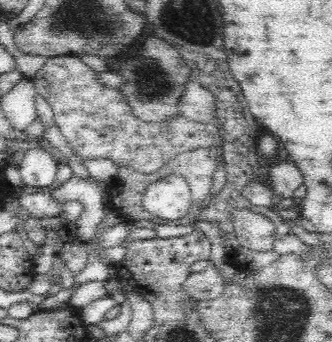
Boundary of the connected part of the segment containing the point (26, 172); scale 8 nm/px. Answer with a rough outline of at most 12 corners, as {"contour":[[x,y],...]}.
{"contour":[[25,146],[17,166],[26,186],[48,187],[59,163]]}

